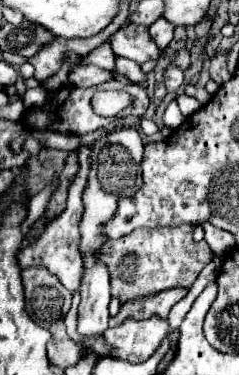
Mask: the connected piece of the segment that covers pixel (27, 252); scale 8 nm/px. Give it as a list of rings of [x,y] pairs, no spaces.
[[[80,145],[76,153],[78,153],[78,175],[74,175],[74,179],[70,179],[66,208],[47,226],[36,243],[20,250],[20,253],[16,255],[20,269],[44,265],[50,273],[58,275],[62,283],[68,283],[68,285],[72,283],[72,291],[76,291],[80,287],[80,277],[82,277],[82,259],[80,259],[80,251],[78,251],[78,237],[80,237],[79,223],[82,218],[82,191],[84,191],[86,175],[88,175],[90,149],[86,145]]]

